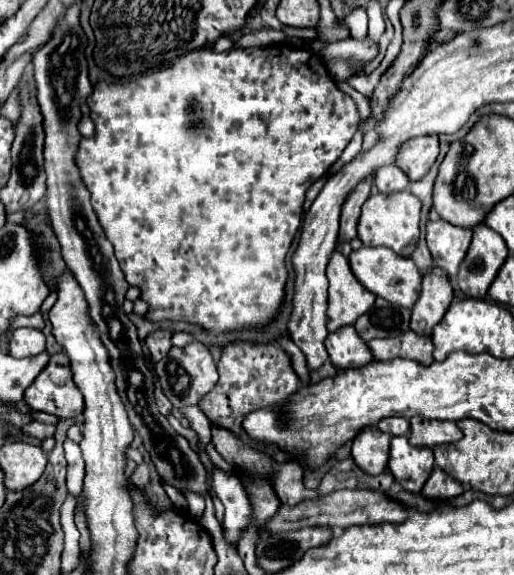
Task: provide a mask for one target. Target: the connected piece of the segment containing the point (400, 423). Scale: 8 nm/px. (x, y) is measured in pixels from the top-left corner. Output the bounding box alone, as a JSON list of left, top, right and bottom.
[378,418,410,436]

